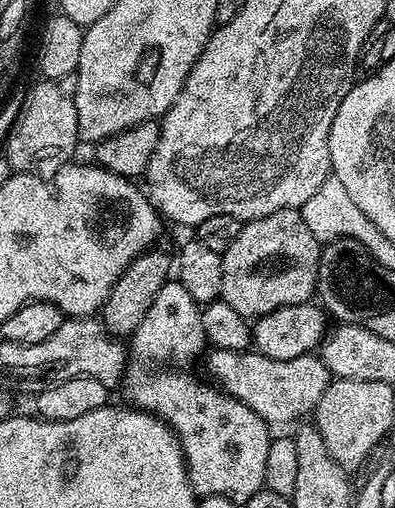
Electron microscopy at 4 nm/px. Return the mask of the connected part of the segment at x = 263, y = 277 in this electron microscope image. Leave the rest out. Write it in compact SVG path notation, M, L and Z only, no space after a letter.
M284 208L268 216L243 222L236 241L222 255L224 285L221 302L232 305L253 321L281 307L309 303L318 290L318 270L323 244L319 243L308 225L304 225L301 210Z

